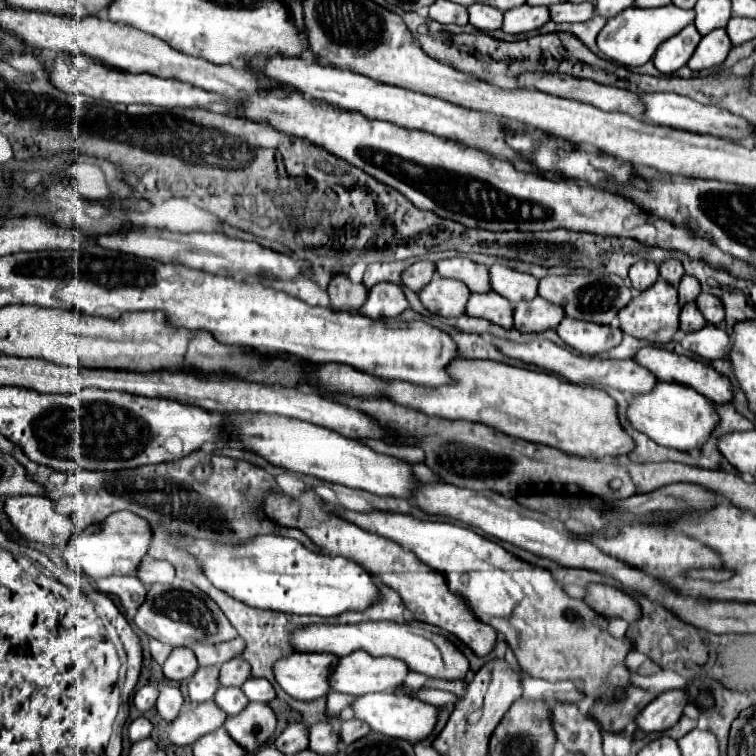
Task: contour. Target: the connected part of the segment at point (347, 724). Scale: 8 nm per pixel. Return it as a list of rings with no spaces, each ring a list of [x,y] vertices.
[[[340,719],[340,741],[346,745],[364,737],[368,731],[370,729],[366,723],[360,723],[356,719]]]

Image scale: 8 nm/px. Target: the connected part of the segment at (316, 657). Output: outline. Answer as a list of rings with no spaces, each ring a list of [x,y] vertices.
[[[290,653],[284,659],[278,659],[272,667],[276,683],[294,699],[300,701],[314,701],[328,693],[328,673],[338,663],[336,655],[328,653]]]

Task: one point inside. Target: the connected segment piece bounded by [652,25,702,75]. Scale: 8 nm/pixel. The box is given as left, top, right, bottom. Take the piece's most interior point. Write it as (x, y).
(674, 53)

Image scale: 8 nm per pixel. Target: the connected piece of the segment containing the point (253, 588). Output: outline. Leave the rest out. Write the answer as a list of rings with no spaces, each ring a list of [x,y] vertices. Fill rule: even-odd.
[[[258,535],[248,543],[182,539],[180,547],[196,557],[214,587],[254,609],[336,617],[346,611],[364,611],[380,599],[378,587],[362,565],[346,557],[310,551],[296,539],[278,535]]]

